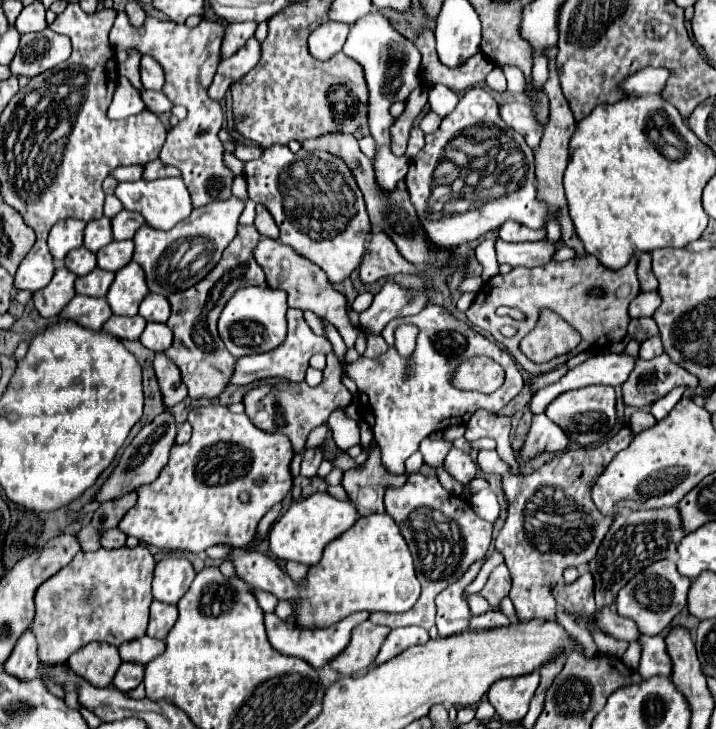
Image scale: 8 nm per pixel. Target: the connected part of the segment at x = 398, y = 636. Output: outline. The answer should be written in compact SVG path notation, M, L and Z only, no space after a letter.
M404 627L404 629L394 629L390 631L390 635L386 637L374 665L382 665L386 661L390 661L392 657L396 657L398 653L402 653L404 649L412 647L412 645L420 645L428 641L428 631L420 629L420 627Z

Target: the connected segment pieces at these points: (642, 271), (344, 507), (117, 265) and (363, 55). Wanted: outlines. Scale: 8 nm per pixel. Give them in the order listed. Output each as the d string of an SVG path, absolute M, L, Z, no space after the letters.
M640 255L640 259L638 259L638 281L640 281L642 291L658 289L658 281L656 281L656 277L652 273L652 265L650 265L650 255Z
M318 491L302 501L290 505L290 509L268 531L268 545L276 559L316 565L322 559L324 547L348 531L358 519L358 511L350 501L338 501L326 491Z
M112 241L110 245L102 247L96 253L98 267L106 271L118 271L132 259L132 253L134 253L132 241Z
M372 9L368 15L356 19L350 27L350 35L342 49L350 59L358 61L364 67L368 91L370 91L370 133L378 145L378 157L372 161L376 167L376 181L384 189L394 189L396 181L404 179L408 173L410 161L406 157L396 157L390 151L390 133L388 127L394 123L394 117L388 113L388 107L396 101L404 101L422 81L420 81L420 51L414 41L402 37L392 23L378 11Z

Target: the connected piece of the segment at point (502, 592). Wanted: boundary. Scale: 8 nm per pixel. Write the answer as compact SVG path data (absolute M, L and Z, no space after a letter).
M500 563L488 577L486 585L482 587L480 595L490 603L490 605L498 605L510 591L510 571L504 563Z

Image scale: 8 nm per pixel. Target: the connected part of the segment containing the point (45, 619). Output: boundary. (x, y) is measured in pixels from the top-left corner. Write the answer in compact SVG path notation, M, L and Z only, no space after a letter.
M144 545L120 547L120 549L98 549L94 553L80 551L64 569L52 579L44 581L36 591L36 619L30 625L38 641L40 663L62 665L68 657L90 641L104 641L110 645L122 645L126 641L140 639L148 625L148 607L152 603L152 573L156 561Z

